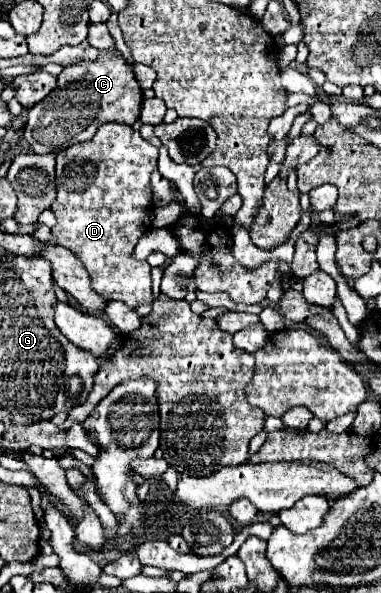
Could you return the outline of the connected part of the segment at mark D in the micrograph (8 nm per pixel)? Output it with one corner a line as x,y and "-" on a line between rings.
104,124
88,142
78,142
58,152
56,180
58,196
50,210
56,216
50,246
64,246
86,266
92,288
108,298
120,300
130,308
152,304
148,262
132,258
134,246
150,230
152,192
150,174
156,170
158,148
146,142
140,132
124,124

